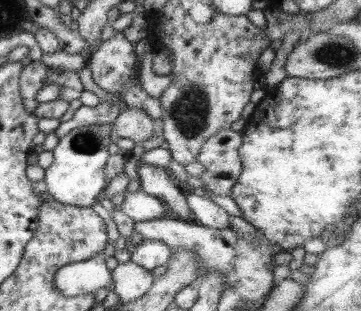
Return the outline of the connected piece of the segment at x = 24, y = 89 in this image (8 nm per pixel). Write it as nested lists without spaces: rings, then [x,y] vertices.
[[[39,59],[31,61],[27,66],[23,67],[21,75],[19,75],[21,98],[23,98],[25,108],[31,113],[33,113],[35,108],[40,104],[37,101],[37,92],[43,88],[49,70],[50,68]]]

